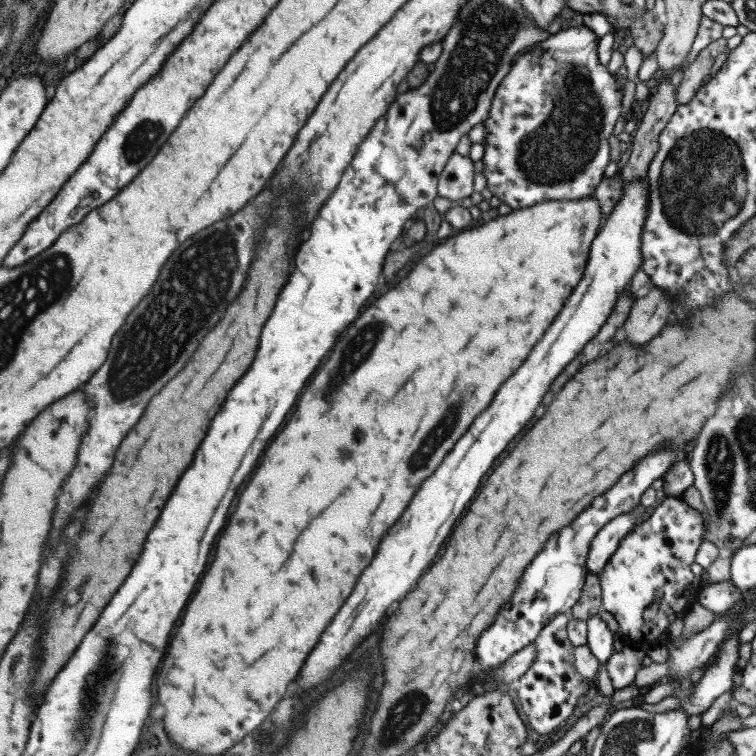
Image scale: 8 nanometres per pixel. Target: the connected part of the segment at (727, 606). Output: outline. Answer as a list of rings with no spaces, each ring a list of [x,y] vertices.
[[[727,579],[701,588],[696,602],[716,616],[721,616],[730,612],[740,602],[743,595],[730,579]]]

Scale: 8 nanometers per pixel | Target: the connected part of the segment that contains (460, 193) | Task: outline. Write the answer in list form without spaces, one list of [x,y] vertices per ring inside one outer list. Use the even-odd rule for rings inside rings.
[[[454,151],[439,173],[436,182],[436,196],[447,198],[457,204],[472,192],[473,162],[468,156],[459,155]]]

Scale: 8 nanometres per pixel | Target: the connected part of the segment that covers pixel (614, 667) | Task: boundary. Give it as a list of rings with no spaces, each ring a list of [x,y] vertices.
[[[624,646],[621,651],[615,651],[604,662],[605,670],[607,670],[614,690],[622,690],[632,684],[633,676],[640,668],[641,660],[645,656],[643,651]]]

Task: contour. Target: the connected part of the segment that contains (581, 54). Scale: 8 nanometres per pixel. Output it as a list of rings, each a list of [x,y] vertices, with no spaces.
[[[572,25],[566,30],[559,30],[554,34],[548,35],[546,39],[536,43],[536,47],[518,56],[510,66],[507,74],[497,85],[491,97],[490,109],[487,118],[482,122],[485,129],[485,139],[480,143],[483,146],[483,176],[485,176],[486,188],[501,203],[507,204],[511,209],[528,207],[538,202],[554,200],[579,200],[593,193],[595,186],[601,182],[603,169],[610,162],[609,144],[606,139],[613,130],[615,120],[619,118],[621,110],[622,94],[618,91],[618,85],[614,77],[607,71],[605,66],[599,64],[596,55],[598,38],[582,25]]]

